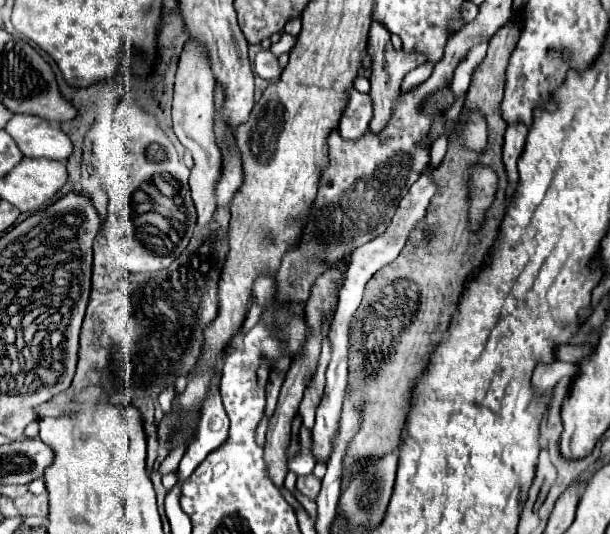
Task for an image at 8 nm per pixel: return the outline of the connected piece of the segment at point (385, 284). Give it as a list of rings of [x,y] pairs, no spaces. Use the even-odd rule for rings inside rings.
[[[507,23],[489,41],[487,57],[473,73],[463,111],[477,111],[483,115],[489,127],[487,147],[479,153],[465,149],[459,137],[453,137],[449,149],[435,171],[433,179],[439,183],[439,191],[427,209],[427,217],[415,227],[407,245],[399,257],[381,267],[367,283],[365,297],[357,309],[351,333],[349,333],[349,383],[361,385],[367,393],[367,403],[363,409],[363,423],[359,433],[353,437],[345,457],[345,473],[341,483],[341,493],[349,481],[353,465],[363,457],[381,457],[397,449],[407,423],[407,413],[413,399],[415,381],[423,375],[429,355],[445,339],[453,313],[457,311],[463,287],[475,267],[481,267],[485,255],[495,245],[499,235],[499,225],[505,217],[505,187],[507,177],[501,161],[503,135],[507,125],[501,117],[501,99],[505,87],[505,67],[511,51],[517,45],[521,33],[521,23]],[[475,165],[491,167],[499,177],[499,187],[493,205],[485,211],[481,227],[471,231],[469,227],[469,179]],[[425,227],[435,227],[431,237],[423,237]]]

